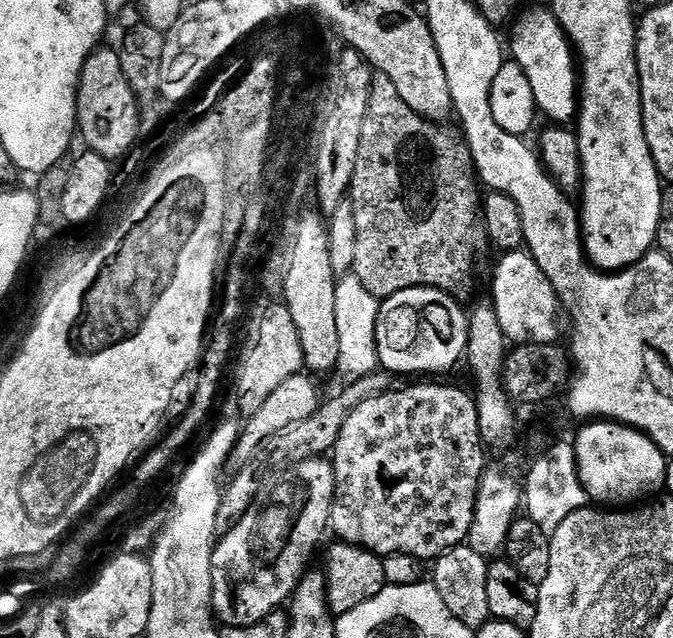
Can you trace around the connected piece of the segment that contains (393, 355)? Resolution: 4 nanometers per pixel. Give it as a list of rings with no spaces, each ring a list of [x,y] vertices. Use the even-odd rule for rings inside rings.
[[[407,288],[398,294],[387,297],[381,303],[380,313],[378,314],[378,326],[376,327],[376,349],[378,350],[378,358],[380,359],[380,368],[383,371],[393,374],[399,374],[401,372],[404,376],[416,376],[419,372],[448,372],[459,360],[461,363],[468,346],[468,312],[460,304],[463,303],[457,297],[446,294],[437,288]]]

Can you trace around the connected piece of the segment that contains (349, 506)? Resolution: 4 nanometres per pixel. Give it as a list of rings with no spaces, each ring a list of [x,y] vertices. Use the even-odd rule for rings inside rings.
[[[416,384],[413,388],[400,388],[382,394],[378,398],[370,398],[370,402],[362,402],[356,410],[354,410],[348,418],[346,418],[346,424],[342,426],[342,432],[338,434],[338,442],[335,448],[330,453],[330,459],[332,461],[332,469],[334,470],[334,478],[336,479],[336,497],[332,503],[332,523],[330,525],[331,531],[336,532],[335,539],[345,544],[353,544],[359,548],[365,548],[371,552],[375,552],[377,556],[381,558],[389,558],[388,556],[413,556],[416,560],[428,560],[428,562],[436,561],[439,556],[446,554],[452,548],[459,548],[467,541],[468,531],[472,529],[474,523],[474,514],[476,513],[476,495],[480,489],[480,479],[483,478],[486,471],[486,465],[484,465],[484,455],[486,455],[486,449],[484,446],[484,440],[480,437],[480,427],[478,426],[478,410],[476,409],[476,401],[471,395],[468,396],[460,388],[451,388],[448,384]]]

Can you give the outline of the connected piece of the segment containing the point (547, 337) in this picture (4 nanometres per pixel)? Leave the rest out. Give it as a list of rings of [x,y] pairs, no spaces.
[[[528,251],[506,252],[492,272],[490,299],[505,340],[517,344],[555,344],[561,338],[562,309],[552,283]]]

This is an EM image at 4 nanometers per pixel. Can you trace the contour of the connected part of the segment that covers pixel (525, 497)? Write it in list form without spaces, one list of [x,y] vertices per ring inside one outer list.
[[[549,443],[535,459],[528,472],[528,485],[525,483],[522,488],[522,504],[527,519],[538,522],[544,532],[551,534],[562,526],[562,522],[566,522],[566,518],[570,518],[570,514],[589,507],[590,501],[584,489],[582,473],[576,469],[576,449],[571,443]]]

